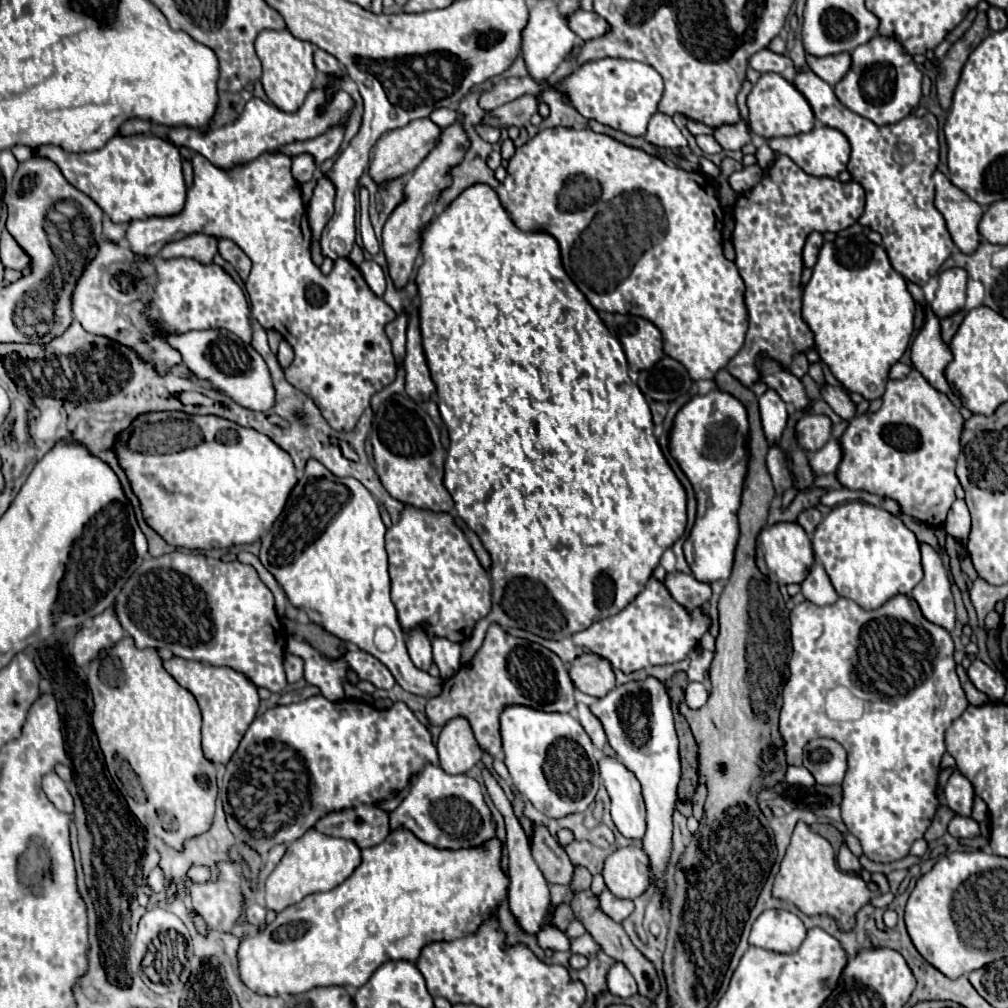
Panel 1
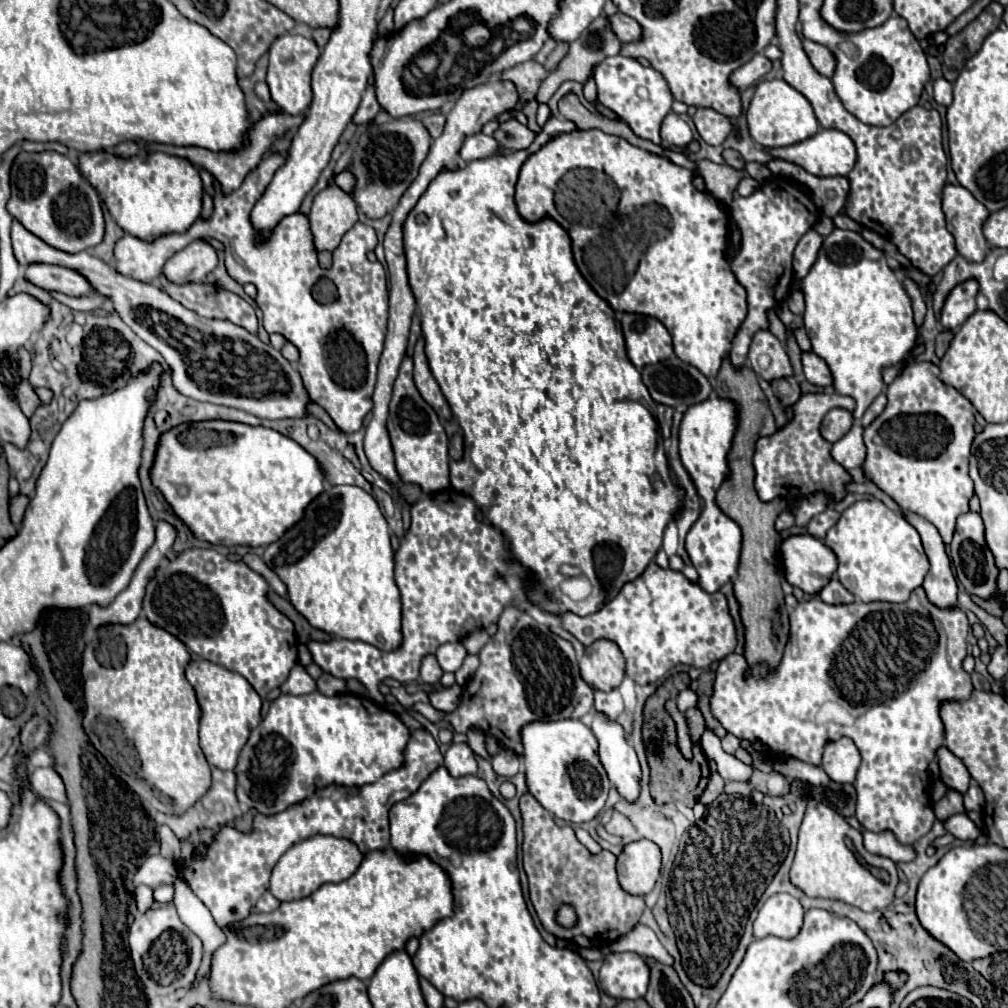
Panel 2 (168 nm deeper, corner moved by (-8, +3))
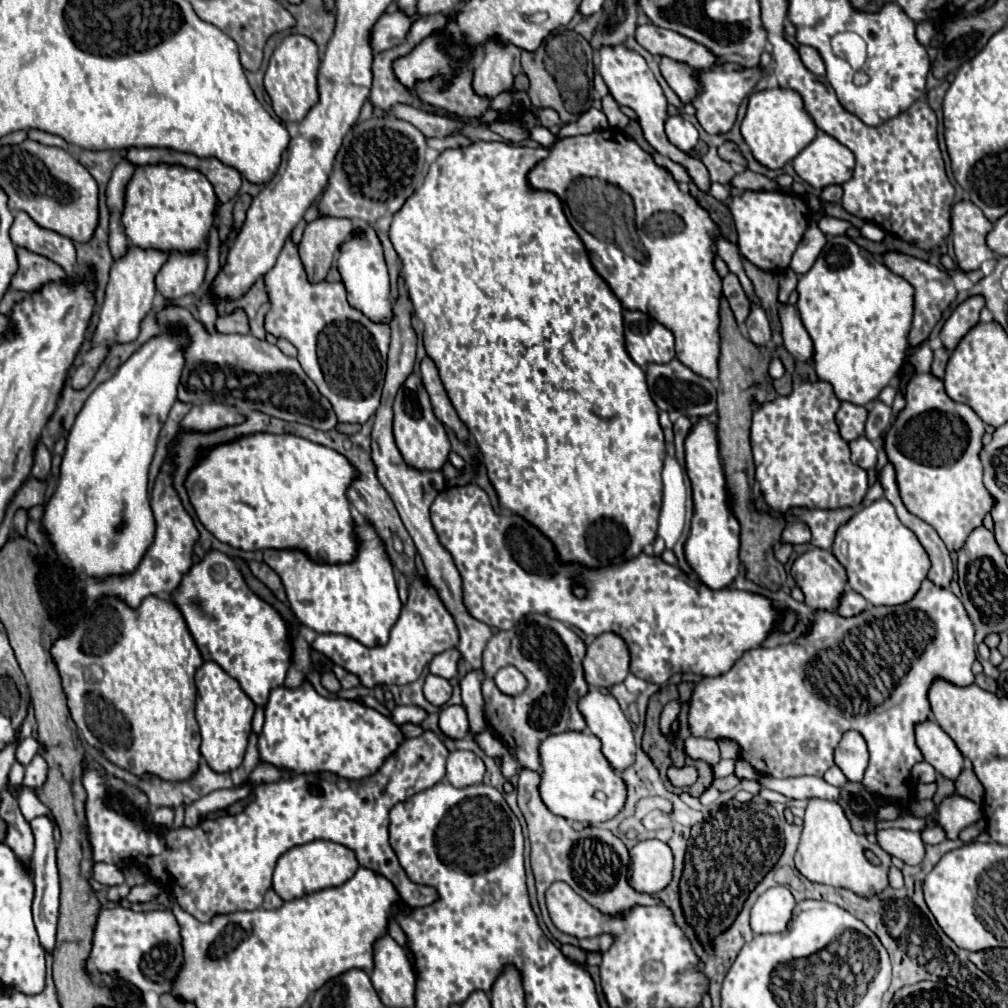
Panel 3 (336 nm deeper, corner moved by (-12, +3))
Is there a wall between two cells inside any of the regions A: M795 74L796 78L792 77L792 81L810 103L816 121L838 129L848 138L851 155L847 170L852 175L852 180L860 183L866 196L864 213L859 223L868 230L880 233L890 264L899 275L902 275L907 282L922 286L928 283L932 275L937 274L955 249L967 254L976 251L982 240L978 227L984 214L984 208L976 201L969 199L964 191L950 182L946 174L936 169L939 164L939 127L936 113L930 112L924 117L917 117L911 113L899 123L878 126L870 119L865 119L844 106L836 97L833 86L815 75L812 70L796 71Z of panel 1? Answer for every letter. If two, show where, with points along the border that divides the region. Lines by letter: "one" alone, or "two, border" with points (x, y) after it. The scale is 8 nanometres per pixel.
A: two, border (937, 170), (932, 175), (934, 184), (933, 205), (943, 218), (945, 227), (956, 248)

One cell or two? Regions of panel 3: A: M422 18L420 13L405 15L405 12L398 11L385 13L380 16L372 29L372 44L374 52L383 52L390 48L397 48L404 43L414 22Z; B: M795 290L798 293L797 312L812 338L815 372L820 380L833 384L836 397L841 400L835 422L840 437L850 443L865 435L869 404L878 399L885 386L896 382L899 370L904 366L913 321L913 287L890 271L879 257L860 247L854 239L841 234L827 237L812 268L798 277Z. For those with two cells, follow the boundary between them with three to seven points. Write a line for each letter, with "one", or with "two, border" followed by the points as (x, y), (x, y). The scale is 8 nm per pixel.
A: one
B: two, border (841, 401), (851, 401), (867, 407)

